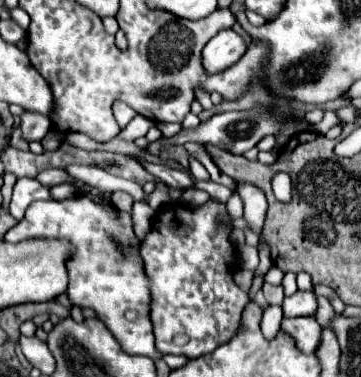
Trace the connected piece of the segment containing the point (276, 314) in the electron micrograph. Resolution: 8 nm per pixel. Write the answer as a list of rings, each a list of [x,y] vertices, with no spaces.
[[[269,306],[267,310],[263,310],[261,332],[263,332],[265,338],[273,338],[273,336],[277,336],[281,318],[283,318],[283,310],[281,310],[281,306]]]

